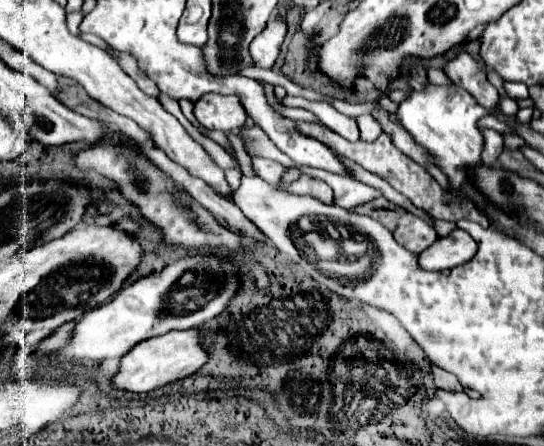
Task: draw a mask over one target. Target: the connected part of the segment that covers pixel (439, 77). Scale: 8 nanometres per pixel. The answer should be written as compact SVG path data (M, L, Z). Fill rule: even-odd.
M426 66L426 74L428 74L428 80L432 84L450 84L448 76L440 70L440 68L432 68L432 66Z

